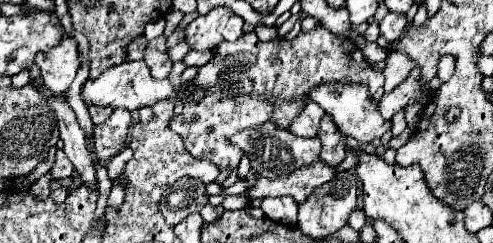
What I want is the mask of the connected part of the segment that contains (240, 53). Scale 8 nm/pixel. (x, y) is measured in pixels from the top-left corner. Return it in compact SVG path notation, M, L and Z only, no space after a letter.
M326 26L310 32L300 32L294 40L276 38L270 42L258 40L256 34L244 34L234 42L222 42L216 56L202 68L194 84L204 90L202 102L186 102L184 112L170 120L170 128L184 140L186 150L198 160L210 160L220 170L234 170L242 158L236 146L230 146L230 134L258 126L266 120L288 128L298 110L306 104L310 88L322 82L368 84L374 94L384 84L384 74L374 70L362 50L348 38L332 34Z

